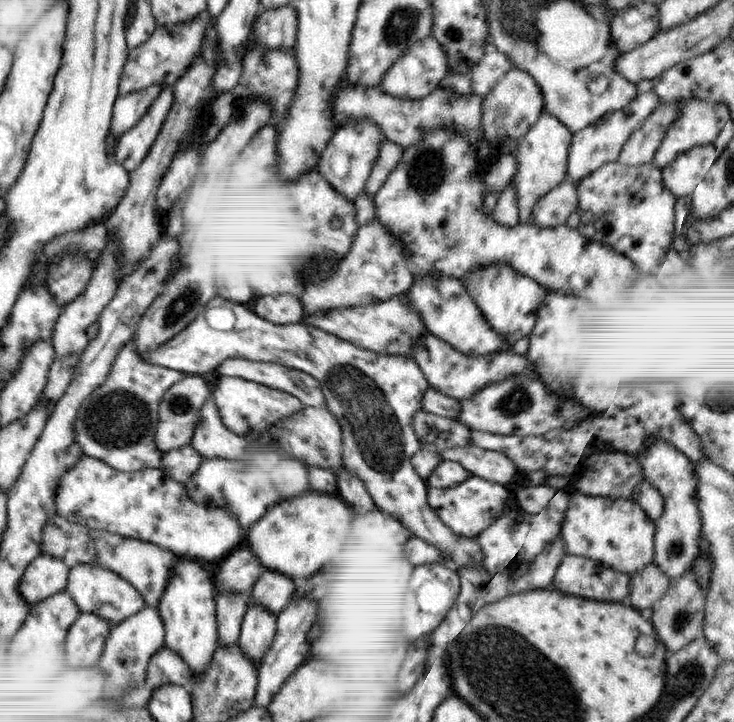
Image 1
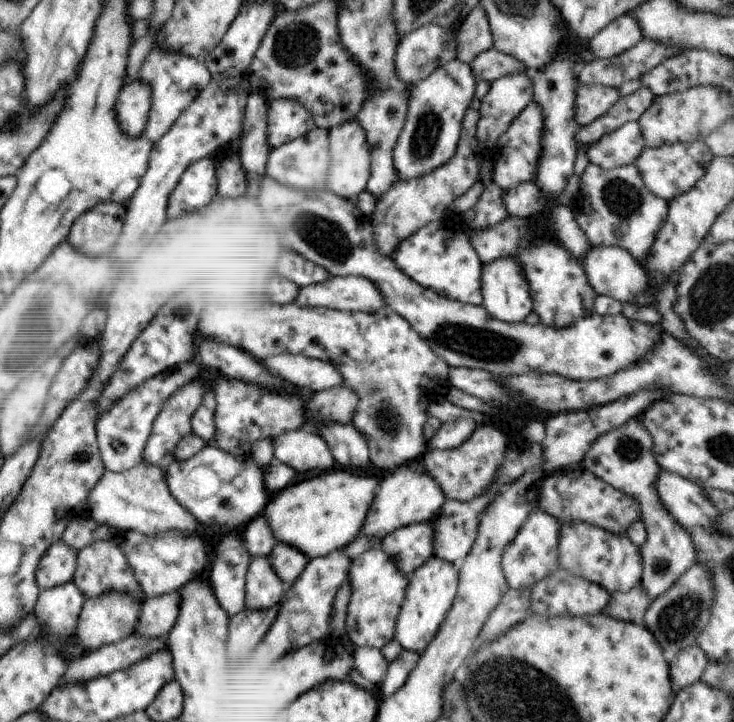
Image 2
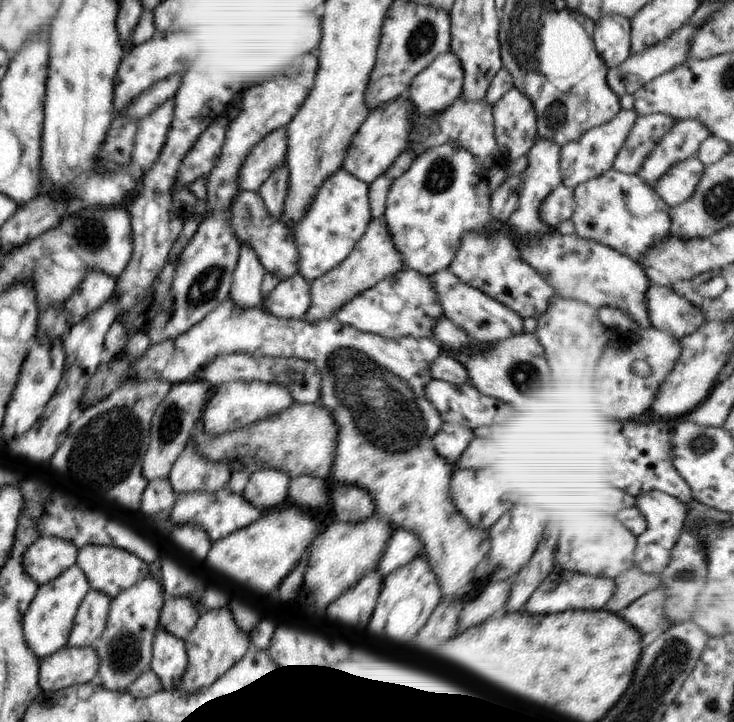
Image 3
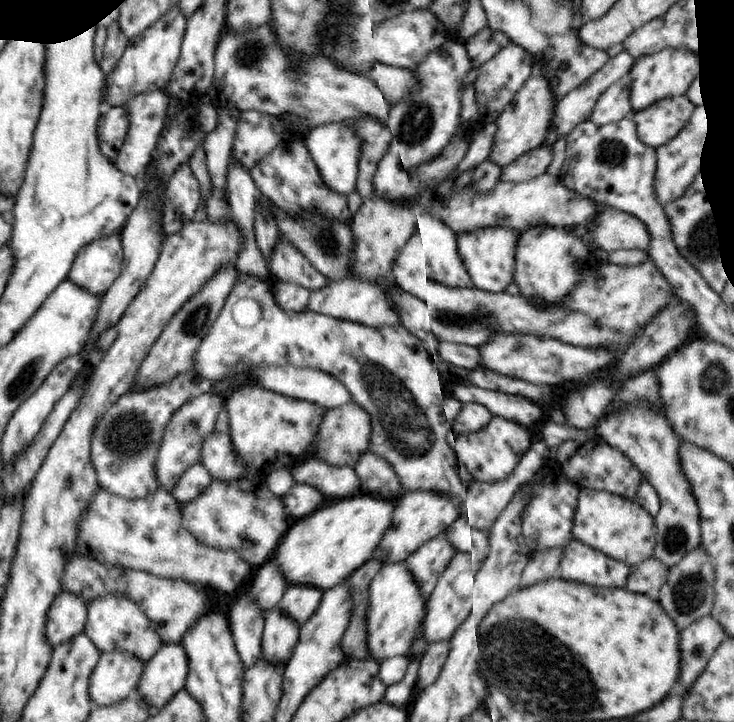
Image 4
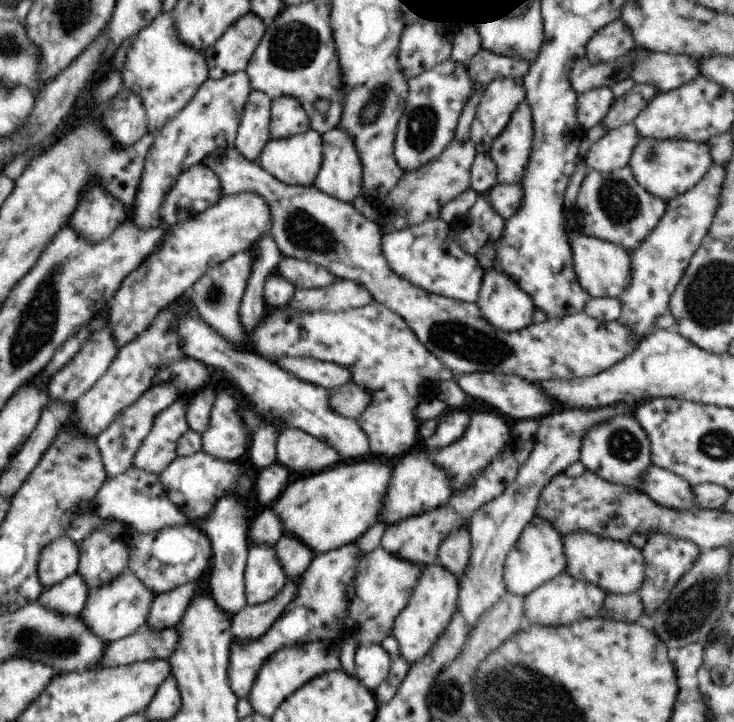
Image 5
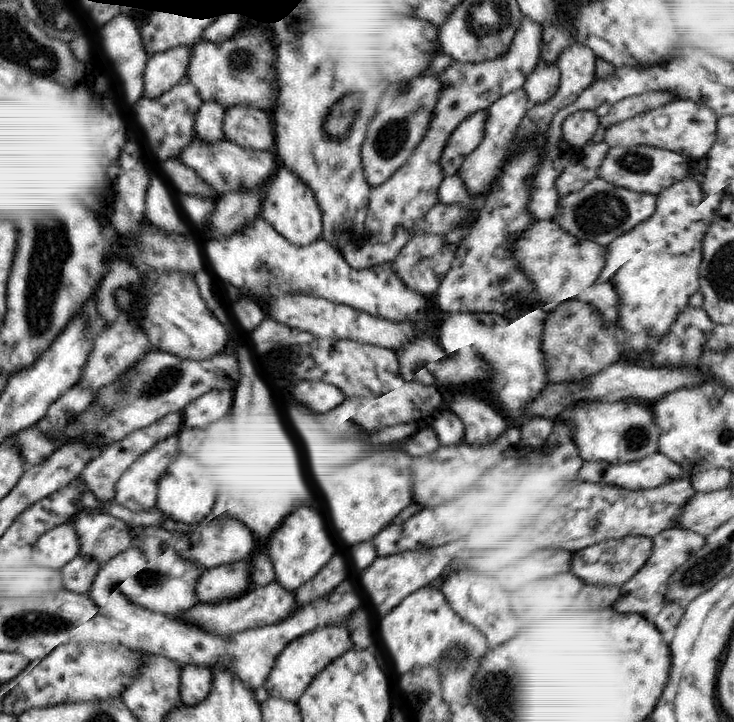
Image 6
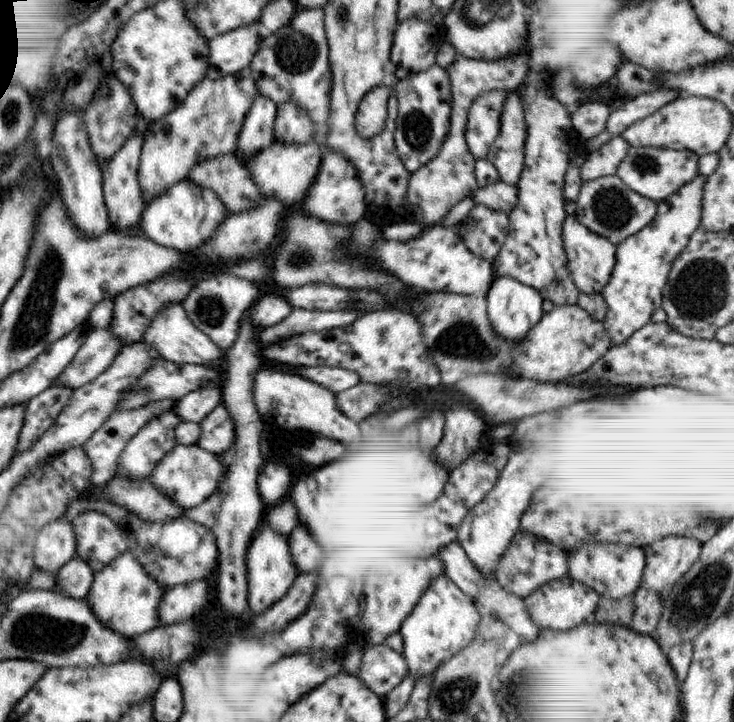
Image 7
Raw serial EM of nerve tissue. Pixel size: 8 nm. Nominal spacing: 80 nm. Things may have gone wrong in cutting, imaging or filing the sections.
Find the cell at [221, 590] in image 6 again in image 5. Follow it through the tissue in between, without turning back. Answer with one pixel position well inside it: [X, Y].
[167, 609]

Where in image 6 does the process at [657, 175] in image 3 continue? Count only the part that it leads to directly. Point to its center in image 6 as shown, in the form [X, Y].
[685, 128]

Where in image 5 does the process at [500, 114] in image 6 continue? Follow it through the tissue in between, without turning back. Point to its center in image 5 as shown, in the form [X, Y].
[511, 152]

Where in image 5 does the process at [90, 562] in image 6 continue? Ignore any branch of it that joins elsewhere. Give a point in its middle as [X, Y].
[69, 597]

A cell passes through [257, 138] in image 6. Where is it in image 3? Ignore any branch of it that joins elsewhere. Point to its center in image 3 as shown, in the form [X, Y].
[270, 155]

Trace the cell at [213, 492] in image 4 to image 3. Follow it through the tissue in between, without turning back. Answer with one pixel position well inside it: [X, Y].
[221, 514]

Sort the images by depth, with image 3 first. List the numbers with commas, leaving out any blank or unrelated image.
3, 1, 4, 2, 5, 7, 6

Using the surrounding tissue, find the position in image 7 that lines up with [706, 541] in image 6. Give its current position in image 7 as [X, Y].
[701, 552]

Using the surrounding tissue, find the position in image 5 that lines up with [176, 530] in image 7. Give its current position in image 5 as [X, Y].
[173, 536]

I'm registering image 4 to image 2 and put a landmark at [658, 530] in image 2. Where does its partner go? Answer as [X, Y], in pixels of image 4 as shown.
[670, 503]

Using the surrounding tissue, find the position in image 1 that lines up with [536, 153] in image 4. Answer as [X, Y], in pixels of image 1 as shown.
[551, 195]

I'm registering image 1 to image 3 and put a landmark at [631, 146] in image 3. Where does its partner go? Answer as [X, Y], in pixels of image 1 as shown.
[649, 134]

